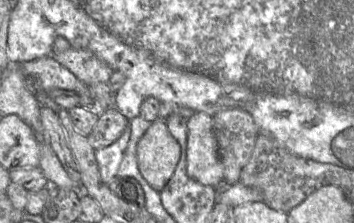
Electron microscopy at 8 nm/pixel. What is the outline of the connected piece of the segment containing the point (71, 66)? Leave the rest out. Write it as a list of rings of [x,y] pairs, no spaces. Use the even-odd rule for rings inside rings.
[[[69,47],[63,52],[51,54],[51,57],[86,86],[105,83],[110,87],[114,71],[92,52]]]

